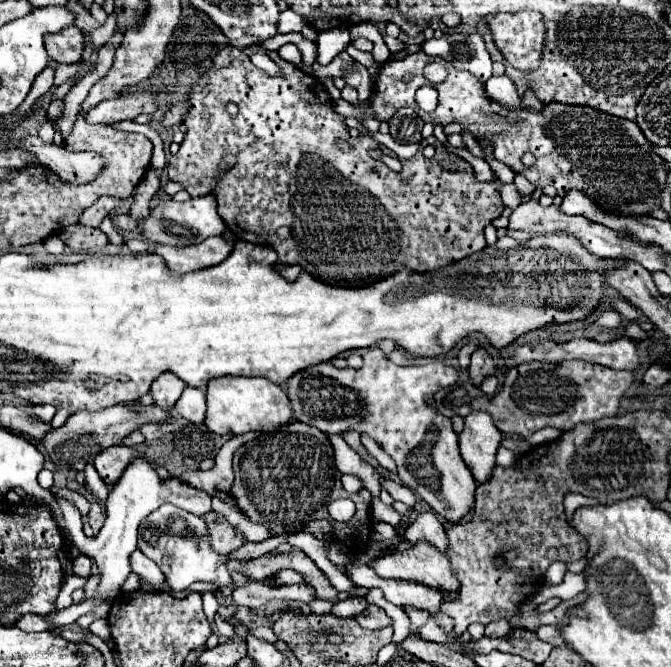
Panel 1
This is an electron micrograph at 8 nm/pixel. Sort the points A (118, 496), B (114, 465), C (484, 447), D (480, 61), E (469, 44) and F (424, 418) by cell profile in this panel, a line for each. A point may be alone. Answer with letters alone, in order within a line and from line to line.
A
B
C
D E
F

